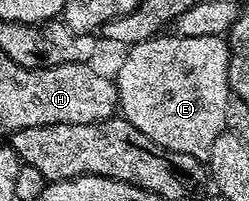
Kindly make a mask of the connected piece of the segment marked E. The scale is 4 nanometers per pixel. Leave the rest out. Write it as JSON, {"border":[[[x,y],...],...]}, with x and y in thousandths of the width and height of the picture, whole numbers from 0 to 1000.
{"border":[[[643,169],[582,209],[530,219],[498,259],[510,264],[498,269],[478,343],[454,358],[490,592],[550,627],[582,687],[614,687],[631,726],[663,726],[663,746],[711,746],[711,766],[759,766],[795,796],[843,801],[855,706],[871,706],[884,667],[916,652],[912,552],[932,468],[908,194],[888,179],[743,189]]]}

